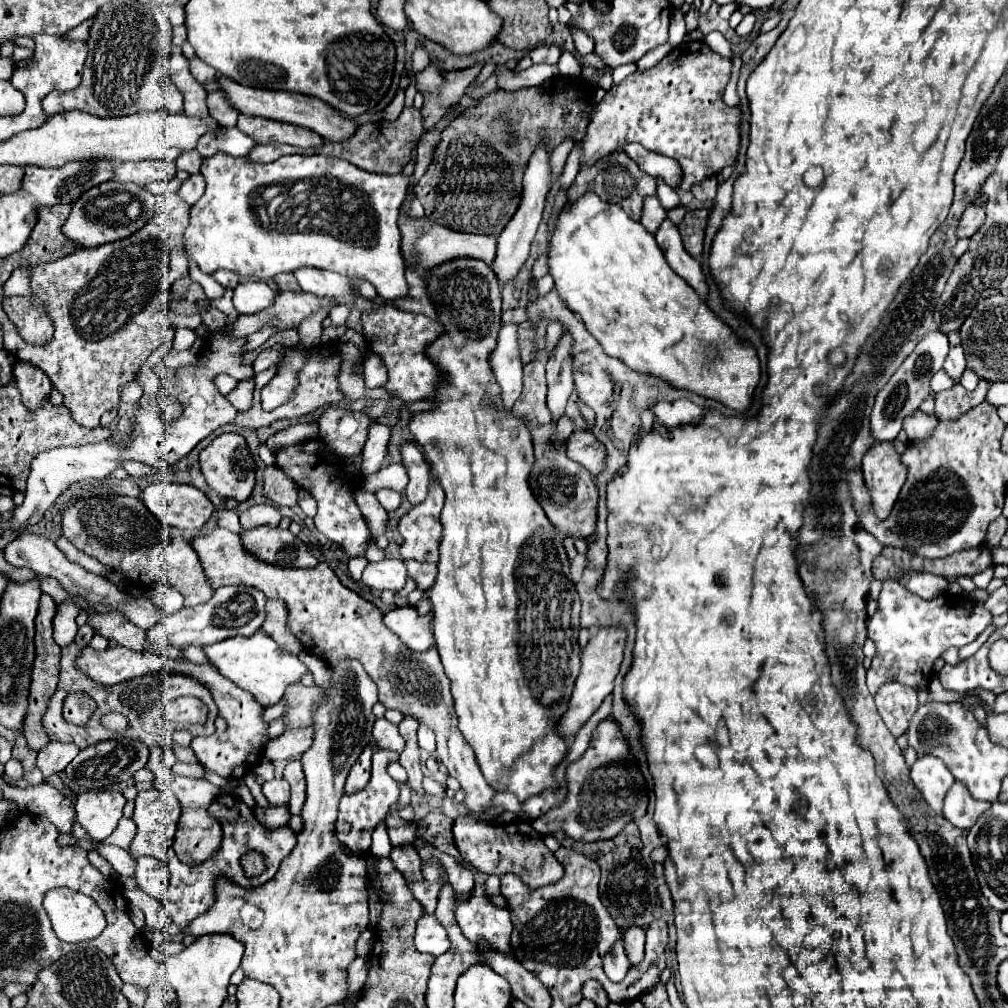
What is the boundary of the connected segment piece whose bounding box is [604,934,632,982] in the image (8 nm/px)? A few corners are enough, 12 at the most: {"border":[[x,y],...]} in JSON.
{"border":[[624,934],[604,956],[604,972],[620,982],[632,964],[624,952]]}

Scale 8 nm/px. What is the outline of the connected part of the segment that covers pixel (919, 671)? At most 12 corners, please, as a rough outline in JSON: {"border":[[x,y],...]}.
{"border":[[886,580],[868,618],[870,692],[926,688],[934,660],[992,622],[966,596]]}

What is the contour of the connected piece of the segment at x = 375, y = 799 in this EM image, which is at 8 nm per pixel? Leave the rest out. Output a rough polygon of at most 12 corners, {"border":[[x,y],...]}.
{"border":[[376,748],[368,786],[340,800],[336,836],[354,854],[398,800],[386,772],[400,754]]}

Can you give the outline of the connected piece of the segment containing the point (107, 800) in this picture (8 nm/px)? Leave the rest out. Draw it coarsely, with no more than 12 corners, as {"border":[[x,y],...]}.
{"border":[[84,792],[76,822],[92,840],[106,840],[126,798]]}

